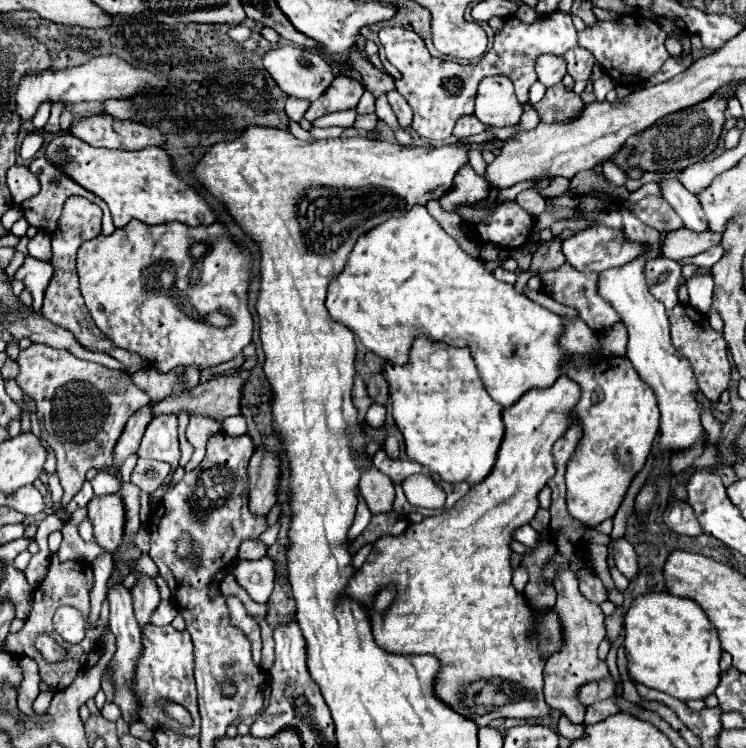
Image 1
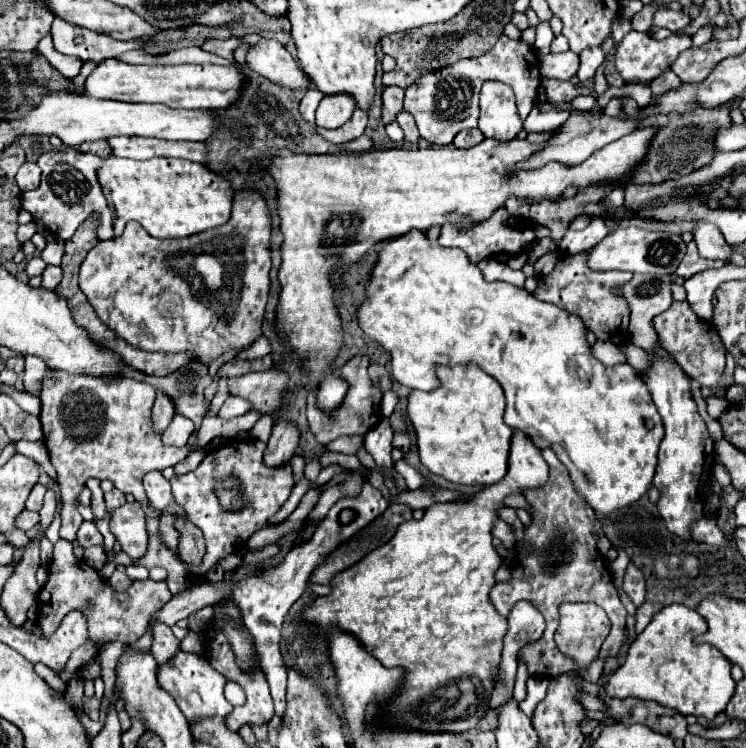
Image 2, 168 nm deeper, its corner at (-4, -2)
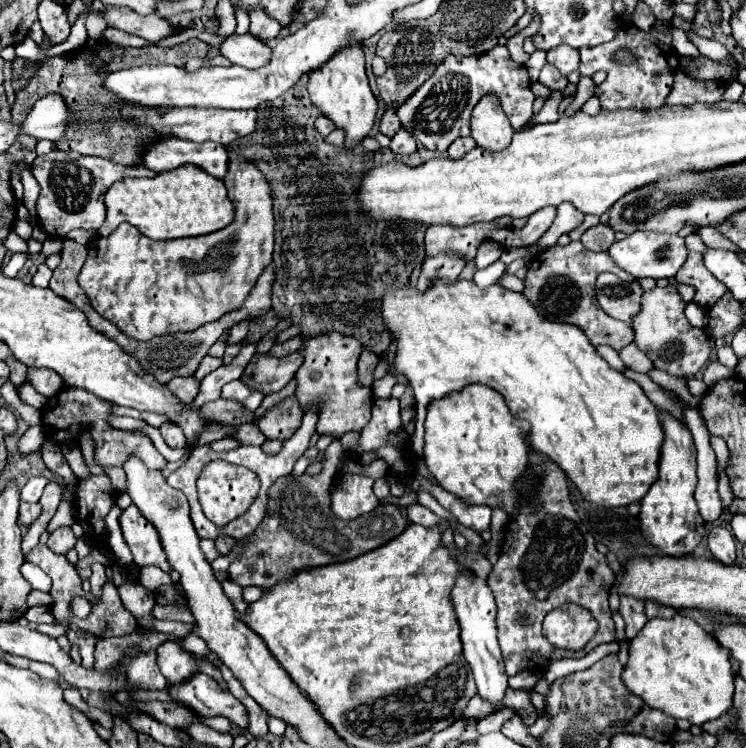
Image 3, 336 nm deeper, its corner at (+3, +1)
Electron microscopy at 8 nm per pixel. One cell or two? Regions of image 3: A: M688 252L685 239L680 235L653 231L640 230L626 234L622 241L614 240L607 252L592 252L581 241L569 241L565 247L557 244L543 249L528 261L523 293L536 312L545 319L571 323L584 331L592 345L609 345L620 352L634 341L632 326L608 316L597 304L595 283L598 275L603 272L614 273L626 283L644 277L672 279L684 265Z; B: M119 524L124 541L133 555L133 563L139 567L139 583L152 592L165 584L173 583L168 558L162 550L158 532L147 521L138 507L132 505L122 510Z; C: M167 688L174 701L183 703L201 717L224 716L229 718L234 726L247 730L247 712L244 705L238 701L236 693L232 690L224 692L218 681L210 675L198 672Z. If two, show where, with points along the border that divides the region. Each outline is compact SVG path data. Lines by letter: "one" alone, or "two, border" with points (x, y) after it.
A: two, border (607, 251), (607, 254), (635, 279)
B: two, border (139, 569), (144, 565), (154, 565), (168, 572)
C: one

